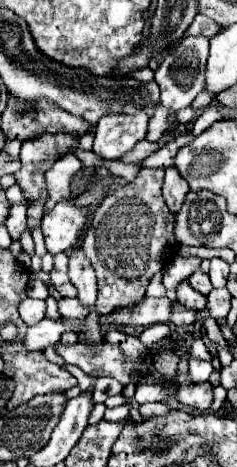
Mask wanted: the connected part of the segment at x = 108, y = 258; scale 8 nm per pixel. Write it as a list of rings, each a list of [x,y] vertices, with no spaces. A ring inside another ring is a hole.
[[[141,168],[135,182],[125,184],[113,190],[109,196],[105,196],[103,204],[99,204],[91,216],[89,228],[85,230],[85,238],[83,238],[83,252],[91,260],[99,278],[99,296],[95,302],[99,314],[109,314],[117,308],[137,304],[145,296],[151,278],[169,262],[171,254],[177,252],[177,240],[173,234],[175,214],[169,212],[169,208],[165,208],[165,200],[161,196],[163,176],[165,170],[161,168]]]

